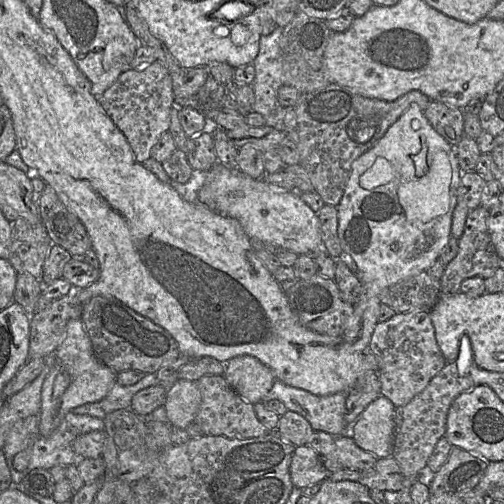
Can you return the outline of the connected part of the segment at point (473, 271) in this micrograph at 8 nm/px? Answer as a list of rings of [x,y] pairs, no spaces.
[[[483,206],[470,210],[466,218],[463,234],[458,239],[458,253],[445,266],[444,273],[440,279],[441,295],[460,292],[463,280],[473,276],[480,276],[486,279],[499,267],[499,255],[494,248],[487,227],[489,213],[490,210]]]

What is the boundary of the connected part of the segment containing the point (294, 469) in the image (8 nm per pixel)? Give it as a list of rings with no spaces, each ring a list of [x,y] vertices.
[[[309,445],[295,448],[289,471],[293,486],[302,491],[312,484],[323,482],[329,475],[322,456]]]

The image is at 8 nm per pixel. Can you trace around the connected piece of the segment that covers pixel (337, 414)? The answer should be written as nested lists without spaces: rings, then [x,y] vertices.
[[[275,380],[262,402],[279,400],[287,410],[303,416],[314,431],[327,432],[337,437],[346,436],[351,426],[344,420],[346,398],[347,392],[318,396]]]

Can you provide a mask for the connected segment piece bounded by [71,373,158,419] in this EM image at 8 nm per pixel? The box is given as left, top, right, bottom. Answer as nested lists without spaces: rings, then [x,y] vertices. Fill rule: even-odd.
[[[156,373],[146,374],[133,385],[123,386],[116,381],[103,399],[75,407],[71,412],[104,419],[108,413],[114,410],[130,408],[131,400],[135,393],[157,383]]]

